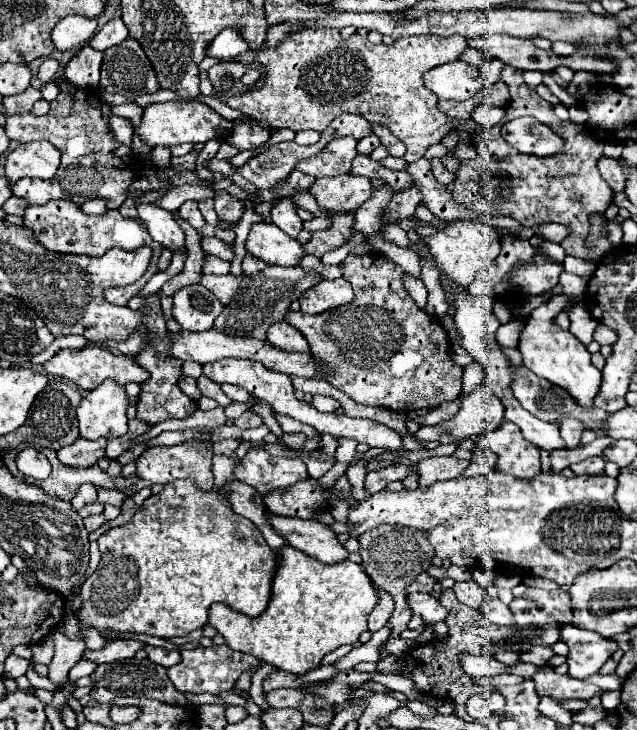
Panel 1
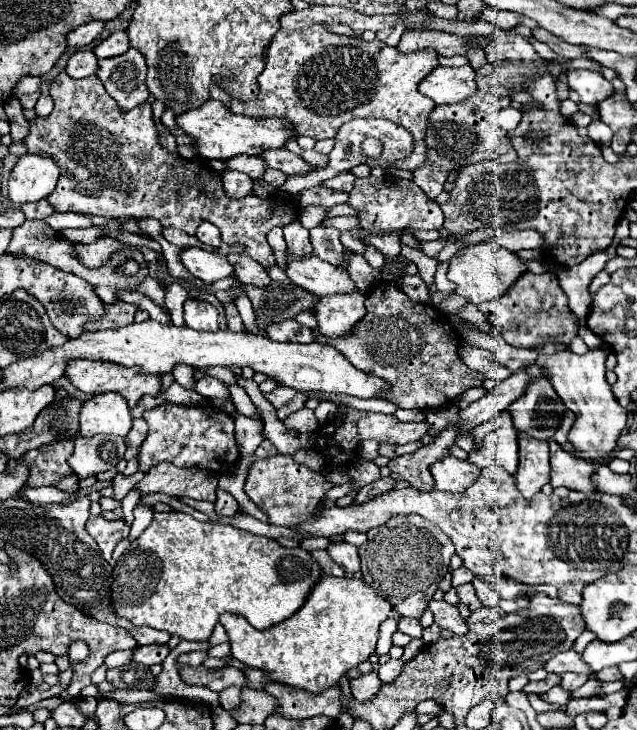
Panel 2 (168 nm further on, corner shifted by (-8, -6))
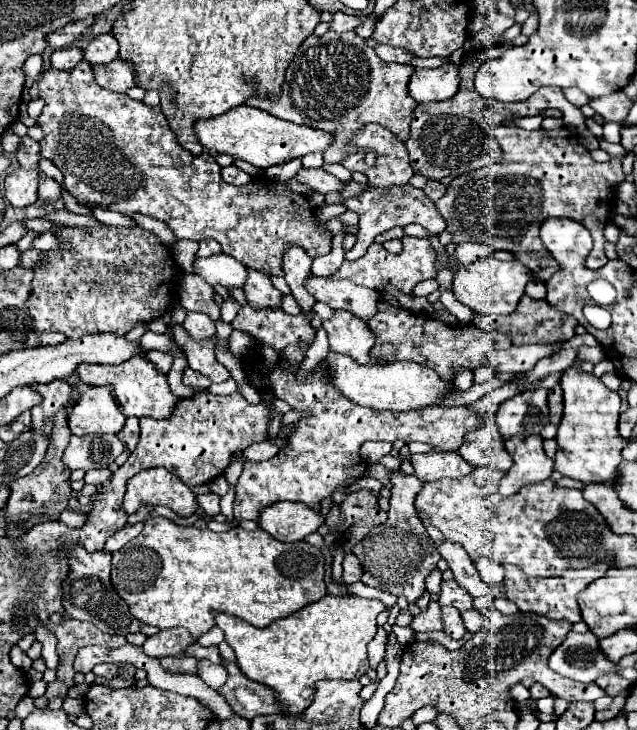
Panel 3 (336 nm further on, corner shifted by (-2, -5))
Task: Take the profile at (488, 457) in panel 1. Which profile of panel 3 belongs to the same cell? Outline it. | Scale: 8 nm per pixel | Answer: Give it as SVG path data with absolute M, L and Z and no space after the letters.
M485 420L479 428L469 430L459 448L459 454L471 466L491 466L507 472L513 464L509 452L505 452L505 438L499 432L495 420Z

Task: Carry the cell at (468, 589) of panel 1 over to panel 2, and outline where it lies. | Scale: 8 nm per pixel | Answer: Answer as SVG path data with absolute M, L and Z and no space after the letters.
M471 583L459 585L459 587L457 587L457 595L459 595L461 603L469 607L469 611L477 611L477 609L481 607L481 601L477 599L477 595L475 595L475 591L473 591L473 585L471 585Z

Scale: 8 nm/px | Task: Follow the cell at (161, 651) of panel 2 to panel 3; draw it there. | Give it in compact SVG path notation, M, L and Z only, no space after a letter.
M181 628L173 630L159 630L157 634L149 636L143 644L143 652L151 658L163 658L163 656L175 656L183 654L183 650L191 644L191 636L183 632Z

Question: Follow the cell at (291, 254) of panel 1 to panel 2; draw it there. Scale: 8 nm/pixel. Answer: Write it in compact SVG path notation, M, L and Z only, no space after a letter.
M287 255L287 259L289 259L289 265L285 269L287 277L295 285L303 287L305 291L317 297L357 291L357 285L351 281L345 267L335 267L331 263L325 263L315 255L303 259Z

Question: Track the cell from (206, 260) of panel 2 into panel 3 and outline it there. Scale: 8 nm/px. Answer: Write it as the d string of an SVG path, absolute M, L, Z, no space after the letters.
M213 254L209 258L195 258L193 262L195 274L203 276L211 286L221 284L221 286L243 286L243 280L247 278L245 266L231 258L221 254Z

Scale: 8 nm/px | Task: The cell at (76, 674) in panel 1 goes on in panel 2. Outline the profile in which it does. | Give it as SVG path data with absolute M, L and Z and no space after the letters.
M113 651L113 653L105 659L105 665L107 665L107 667L123 667L123 665L127 665L127 663L131 661L133 653L135 653L135 651Z

